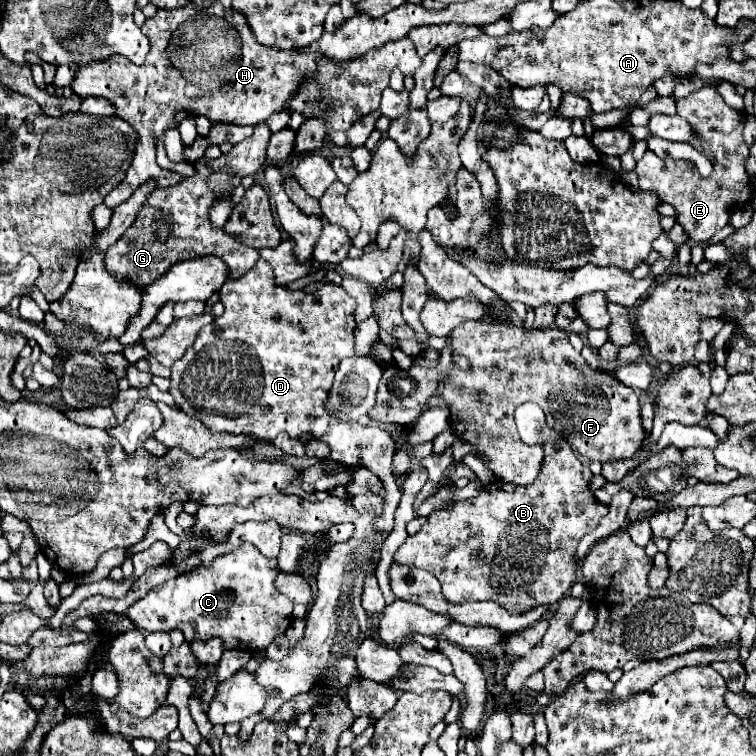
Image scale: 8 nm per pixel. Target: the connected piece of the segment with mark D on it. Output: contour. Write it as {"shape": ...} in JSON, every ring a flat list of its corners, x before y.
{"shape":[[258,260,252,272,246,272,240,280,224,282,220,288,220,302,224,304,224,314,206,324,196,342,172,366,170,394,176,398,180,410,192,418,200,418,214,432,244,434,266,442,272,442,284,430,294,438,302,432,310,432,312,438,322,440,332,448,336,462,364,466,382,480,386,498,378,528,388,536,392,532,394,512,402,494,396,478,392,476,392,456,396,450,394,440,378,426,360,426,354,422,342,424,342,420,332,418,326,410,328,392,334,384,334,372,340,360,354,356,354,298,348,296,342,286,332,282,324,282,322,288,314,292,294,292,286,286,276,286,272,280,272,266,266,260]]}

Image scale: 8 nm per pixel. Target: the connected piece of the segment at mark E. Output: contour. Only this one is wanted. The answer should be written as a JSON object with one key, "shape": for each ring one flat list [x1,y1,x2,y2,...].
{"shape":[[702,88,676,102,676,114,692,124,692,132,700,136,704,148,712,156,714,172,702,178,692,160,660,158,652,150,646,150,642,160,636,164,638,186,644,192,656,192,662,202,668,202,676,210,676,222,686,230,688,240,708,242,718,230,722,230,730,220,730,210,752,200,754,184,744,170,744,160,748,158,748,146,742,138,744,114,726,106,722,96,712,88]]}

